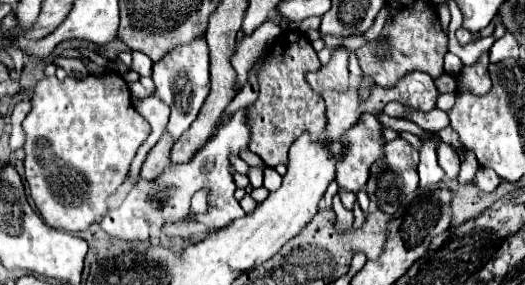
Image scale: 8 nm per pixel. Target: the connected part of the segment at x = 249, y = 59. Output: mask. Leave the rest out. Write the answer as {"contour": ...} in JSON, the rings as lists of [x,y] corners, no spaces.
{"contour":[[[266,21],[262,27],[258,27],[258,31],[254,31],[250,37],[244,37],[242,41],[238,41],[238,49],[236,55],[232,59],[234,69],[238,69],[238,87],[244,85],[248,71],[252,69],[252,65],[256,63],[256,59],[262,55],[262,51],[276,39],[276,35],[282,33],[282,27],[276,21]]]}

